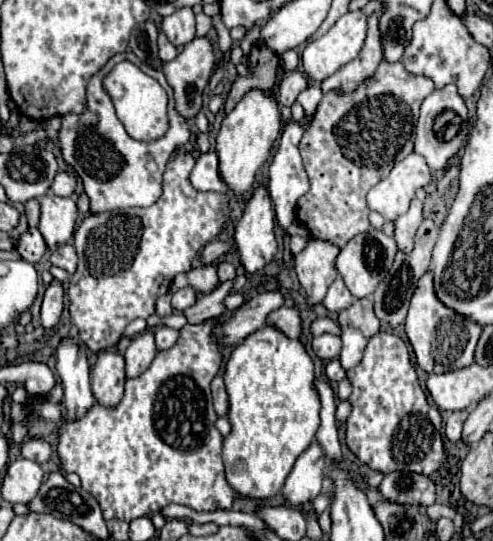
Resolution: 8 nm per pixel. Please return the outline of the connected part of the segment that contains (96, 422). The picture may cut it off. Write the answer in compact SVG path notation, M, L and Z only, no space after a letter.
M216 321L184 325L172 349L160 351L142 375L126 381L124 397L114 409L94 403L86 417L76 419L74 423L60 421L58 455L62 469L76 473L82 479L82 487L98 499L106 519L114 517L120 521L132 521L136 517L158 513L158 509L166 507L168 503L186 505L194 511L232 509L234 491L224 477L220 457L222 435L214 427L218 415L214 413L210 395L210 381L216 377L222 365L220 347L212 337L214 325Z

